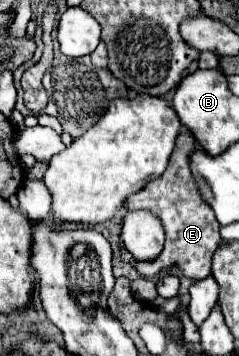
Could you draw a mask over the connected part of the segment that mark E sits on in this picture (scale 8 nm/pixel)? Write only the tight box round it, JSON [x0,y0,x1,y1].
[126,128,222,280]

